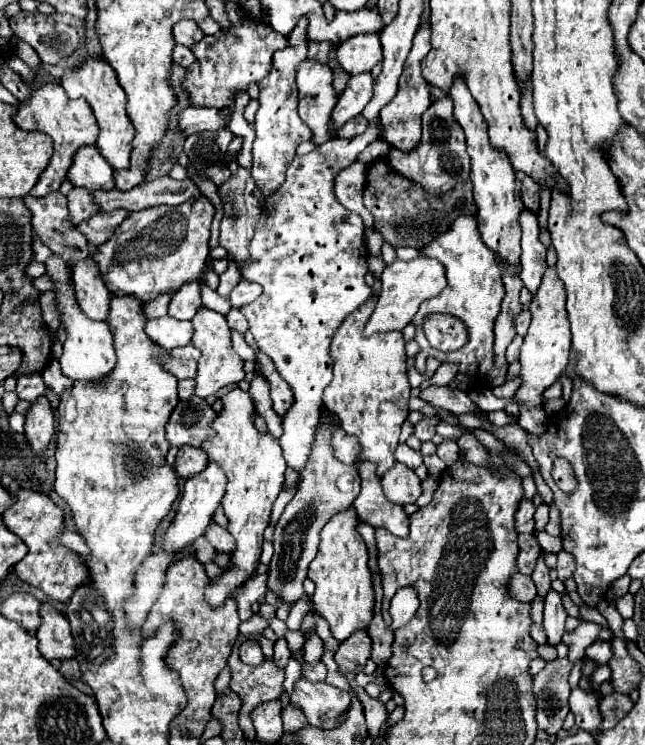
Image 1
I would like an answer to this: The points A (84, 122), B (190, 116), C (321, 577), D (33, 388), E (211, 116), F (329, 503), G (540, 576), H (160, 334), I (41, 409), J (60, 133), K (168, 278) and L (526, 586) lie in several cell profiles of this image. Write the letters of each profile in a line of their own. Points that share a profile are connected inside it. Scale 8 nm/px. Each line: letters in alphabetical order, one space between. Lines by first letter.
A J
B E
C
D
F
G
H
I
K
L

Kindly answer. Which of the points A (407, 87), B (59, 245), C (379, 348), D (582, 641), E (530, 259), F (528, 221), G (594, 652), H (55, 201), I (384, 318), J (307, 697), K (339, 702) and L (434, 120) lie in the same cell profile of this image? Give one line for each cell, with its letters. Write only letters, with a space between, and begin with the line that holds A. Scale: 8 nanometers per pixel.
A
B H
C
D
E F
G
I
J K
L

